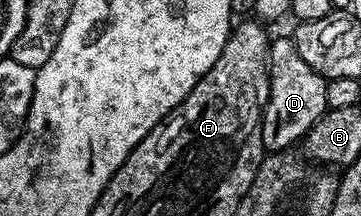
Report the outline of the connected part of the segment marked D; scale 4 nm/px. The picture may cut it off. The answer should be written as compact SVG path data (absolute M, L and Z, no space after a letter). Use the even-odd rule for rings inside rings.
M289 36L274 37L268 54L270 90L262 111L262 148L270 153L281 153L291 148L293 141L301 142L306 132L326 112L326 83L322 77L296 51Z

